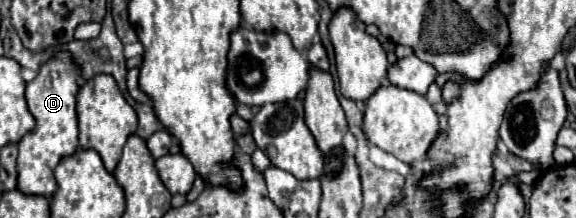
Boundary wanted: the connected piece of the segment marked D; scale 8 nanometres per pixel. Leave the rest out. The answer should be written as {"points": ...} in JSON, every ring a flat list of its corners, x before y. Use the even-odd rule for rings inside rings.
{"points":[[67,52,57,54,39,70,37,78,27,84,27,104,31,114,35,116,35,128,31,134,25,134,19,142,19,156,17,156,17,188,23,194,39,194,51,196,57,190,57,182,53,176,55,166,63,156,71,156,79,142,77,142,77,112,75,100,79,92,79,66,71,62]]}

